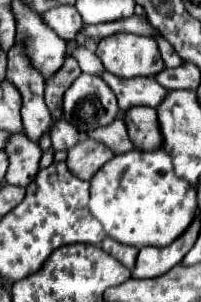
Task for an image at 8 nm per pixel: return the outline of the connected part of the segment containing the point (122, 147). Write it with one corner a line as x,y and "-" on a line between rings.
116,118
112,124
102,126
100,130
88,132
88,136
98,142
104,142
114,154
126,154
134,148
134,144
128,138
128,130
126,130
126,124
122,118

